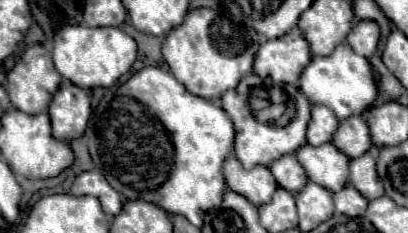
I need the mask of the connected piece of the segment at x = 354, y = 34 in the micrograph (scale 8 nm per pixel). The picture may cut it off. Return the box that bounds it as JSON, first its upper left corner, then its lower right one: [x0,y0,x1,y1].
[348,20,380,58]

